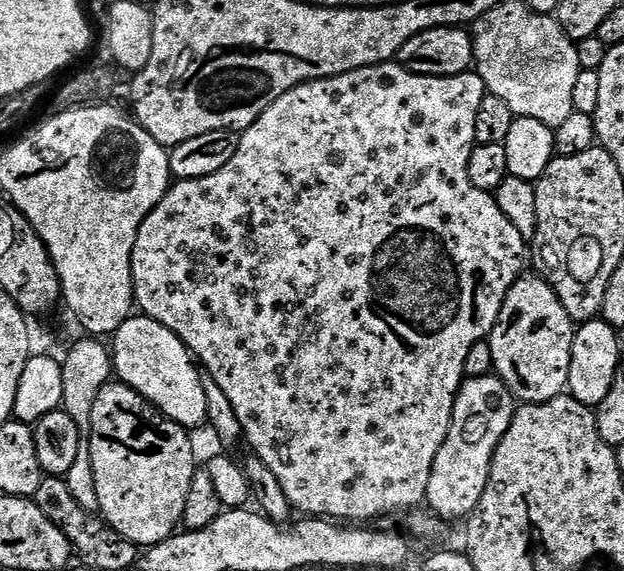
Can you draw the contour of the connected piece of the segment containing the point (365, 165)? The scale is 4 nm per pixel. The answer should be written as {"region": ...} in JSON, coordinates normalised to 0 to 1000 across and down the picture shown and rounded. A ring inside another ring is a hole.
{"region":[[[628,105],[628,107],[625,107],[625,109],[612,109],[612,112],[609,112],[609,116],[587,116],[587,117],[585,117],[585,119],[572,119],[572,121],[571,121],[571,123],[567,123],[567,124],[566,124],[566,126],[553,126],[553,128],[551,128],[551,130],[548,130],[548,131],[546,131],[546,133],[534,133],[534,135],[532,135],[532,137],[518,137],[518,138],[514,138],[514,142],[513,142],[513,144],[490,144],[490,145],[489,145],[489,147],[482,147],[482,149],[481,149],[481,151],[478,151],[478,152],[476,152],[476,154],[470,154],[470,156],[468,156],[468,158],[465,158],[465,159],[463,159],[463,161],[457,161],[457,168],[450,168],[450,170],[449,170],[449,172],[446,172],[446,175],[444,175],[444,177],[442,177],[442,179],[439,179],[439,180],[438,180],[438,182],[431,182],[431,189],[425,189],[425,196],[418,196],[418,203],[417,203],[417,205],[415,205],[415,207],[413,207],[413,210],[410,210],[410,214],[407,214],[407,217],[404,217],[404,221],[401,221],[401,224],[399,224],[399,226],[396,226],[396,228],[391,228],[391,229],[388,229],[388,233],[385,233],[385,235],[383,235],[383,257],[381,257],[381,259],[380,259],[380,266],[373,266],[373,280],[367,280],[367,287],[361,287],[361,294],[354,294],[354,301],[341,301],[341,308],[322,308],[322,310],[321,310],[321,312],[296,312],[296,313],[292,313],[292,315],[287,315],[287,317],[282,317],[282,319],[280,319],[280,320],[279,320],[279,324],[276,324],[276,326],[274,326],[274,327],[272,327],[272,331],[269,331],[269,336],[268,336],[268,340],[266,340],[266,343],[263,343],[263,347],[260,347],[260,350],[256,350],[256,354],[255,354],[255,356],[253,356],[253,357],[252,357],[252,364],[245,364],[245,371],[239,371],[239,378],[237,378],[237,380],[236,380],[236,384],[234,384],[234,385],[231,385],[231,387],[229,387],[229,391],[228,391],[228,392],[226,392],[226,399],[224,399],[224,401],[223,401],[223,405],[221,405],[221,406],[220,406],[220,420],[218,420],[218,422],[216,422],[216,426],[215,426],[215,427],[213,427],[213,455],[212,455],[212,457],[210,457],[210,482],[212,482],[212,483],[213,483],[213,504],[215,504],[215,506],[216,506],[216,536],[218,536],[218,538],[221,538],[221,541],[224,541],[224,539],[226,539],[226,541],[229,541],[229,543],[224,543],[224,545],[228,545],[228,548],[229,548],[229,550],[231,550],[231,552],[234,552],[234,555],[239,555],[239,557],[244,557],[244,559],[245,559],[245,560],[252,560],[252,567],[258,567],[258,569],[260,569],[260,571],[263,571],[263,573],[264,573],[264,574],[271,574],[271,581],[277,581],[277,583],[279,583],[279,585],[282,585],[282,587],[284,587],[284,590],[287,590],[287,594],[288,594],[288,595],[292,595],[292,597],[293,597],[293,601],[295,601],[295,602],[298,602],[298,606],[300,606],[300,611],[301,611],[301,613],[304,613],[304,616],[306,616],[306,623],[308,623],[308,629],[311,629],[311,632],[313,632],[313,634],[314,634],[314,636],[317,636],[317,639],[319,639],[319,641],[321,641],[321,643],[324,643],[324,646],[325,646],[325,648],[327,648],[327,650],[329,650],[329,651],[330,651],[330,653],[332,653],[332,655],[333,655],[333,657],[335,657],[335,658],[341,658],[341,665],[348,665],[348,673],[349,673],[349,676],[351,676],[351,678],[353,678],[353,680],[354,680],[354,687],[361,687],[361,694],[362,694],[362,697],[365,697],[365,699],[367,699],[367,708],[373,708],[373,722],[380,722],[380,736],[386,736],[386,750],[388,750],[388,751],[389,751],[389,767],[391,767],[391,769],[393,769],[393,774],[397,774],[397,778],[399,778],[399,779],[402,779],[402,783],[401,783],[401,786],[402,786],[402,788],[404,788],[404,790],[405,790],[405,793],[407,793],[407,795],[410,795],[410,799],[412,799],[412,800],[415,800],[415,804],[417,804],[417,806],[418,806],[418,807],[421,807],[421,809],[423,809],[423,813],[426,813],[426,814],[428,814],[428,818],[429,818],[429,820],[431,820],[431,827],[438,827],[438,834],[444,834],[444,841],[450,841],[450,855],[457,855],[457,869],[463,869],[463,883],[465,883],[465,884],[466,884],[466,891],[468,891],[468,895],[473,895],[473,897],[478,897],[478,898],[479,898],[479,893],[481,893],[481,897],[482,897],[482,898],[486,898],[486,900],[481,900],[481,902],[486,902],[486,904],[503,904],[503,905],[506,905],[506,907],[514,907],[514,909],[519,909],[519,911],[550,911],[550,909],[543,909],[543,907],[558,907],[558,911],[559,911],[559,912],[563,912],[563,914],[558,914],[558,916],[563,916],[563,918],[588,918],[588,916],[593,916],[593,914],[588,914],[588,912],[591,912],[591,911],[593,911],[593,907],[607,907],[607,905],[611,905],[611,904],[612,904],[612,900],[633,900],[633,898],[636,898],[636,897],[638,897],[638,893],[652,893],[652,891],[654,891],[654,893],[652,893],[652,895],[657,895],[657,893],[659,893],[659,891],[660,891],[660,890],[665,890],[665,888],[659,888],[659,890],[657,890],[657,886],[665,886],[665,884],[668,884],[668,883],[670,883],[670,879],[673,879],[673,881],[676,881],[676,879],[678,879],[678,877],[679,877],[679,874],[683,874],[683,870],[684,870],[684,856],[686,856],[686,855],[688,855],[688,834],[689,834],[689,832],[691,832],[691,821],[692,821],[692,820],[694,820],[694,806],[700,806],[700,792],[702,792],[702,790],[704,790],[704,786],[705,786],[705,785],[707,785],[707,778],[713,778],[713,771],[715,771],[715,769],[716,769],[716,765],[718,765],[718,764],[720,764],[720,743],[721,743],[721,741],[723,741],[723,737],[724,737],[724,736],[726,736],[726,708],[728,708],[728,706],[729,706],[729,697],[731,697],[731,695],[732,695],[732,692],[736,692],[736,680],[737,680],[737,676],[740,676],[740,674],[742,674],[742,671],[744,671],[744,667],[745,667],[745,657],[744,657],[744,651],[742,651],[742,646],[744,646],[744,644],[745,644],[745,623],[752,623],[752,609],[758,609],[758,602],[764,602],[764,601],[766,601],[766,599],[772,599],[772,597],[776,597],[776,594],[779,594],[779,592],[780,592],[780,590],[782,590],[782,587],[785,587],[785,581],[787,581],[787,576],[788,576],[788,574],[792,574],[792,573],[793,573],[793,569],[795,569],[795,567],[796,567],[796,560],[798,560],[798,559],[800,559],[800,555],[801,555],[801,553],[803,553],[803,539],[804,539],[804,538],[806,538],[806,534],[808,534],[808,532],[809,532],[809,518],[811,518],[811,517],[813,517],[813,513],[814,513],[814,511],[816,511],[816,504],[817,504],[817,503],[819,503],[819,501],[821,501],[821,499],[822,499],[822,497],[824,497],[824,496],[825,496],[825,489],[827,489],[827,487],[830,487],[830,485],[833,485],[833,482],[837,482],[837,480],[838,480],[838,478],[840,478],[840,473],[841,473],[841,468],[838,468],[838,457],[841,457],[841,455],[843,455],[843,452],[845,452],[845,445],[846,445],[846,452],[848,452],[848,424],[846,424],[846,419],[843,419],[843,417],[838,417],[838,415],[837,415],[837,413],[835,413],[835,406],[829,406],[829,399],[822,399],[822,392],[816,392],[816,384],[813,384],[813,380],[809,380],[809,371],[803,371],[803,364],[801,364],[801,363],[800,363],[800,359],[798,359],[798,357],[796,357],[796,350],[795,350],[795,349],[793,349],[793,342],[792,342],[792,338],[787,338],[787,336],[782,336],[782,335],[779,335],[779,333],[772,333],[772,331],[771,331],[771,329],[758,329],[758,327],[756,327],[756,326],[755,326],[755,317],[753,317],[753,315],[752,315],[752,273],[753,273],[753,271],[755,271],[755,263],[756,263],[756,261],[758,261],[758,257],[761,257],[761,256],[763,256],[763,254],[764,254],[764,250],[763,250],[763,245],[761,245],[761,212],[763,212],[763,210],[764,210],[764,189],[771,189],[771,175],[772,175],[772,173],[774,173],[774,170],[777,170],[777,166],[780,166],[780,163],[782,163],[782,161],[780,161],[780,149],[777,149],[777,145],[774,145],[774,142],[772,142],[772,140],[771,140],[771,133],[769,133],[769,131],[768,131],[768,128],[766,128],[766,126],[750,126],[750,128],[747,128],[747,130],[734,130],[734,131],[732,131],[732,133],[713,133],[713,135],[712,135],[712,137],[702,137],[702,135],[700,135],[700,133],[675,133],[675,131],[673,131],[673,130],[663,130],[663,128],[662,128],[662,126],[655,126],[655,124],[654,124],[654,123],[652,123],[652,121],[649,121],[649,117],[646,117],[646,116],[641,116],[641,114],[639,114],[639,110],[638,110],[638,107],[633,107],[633,105]]]}

